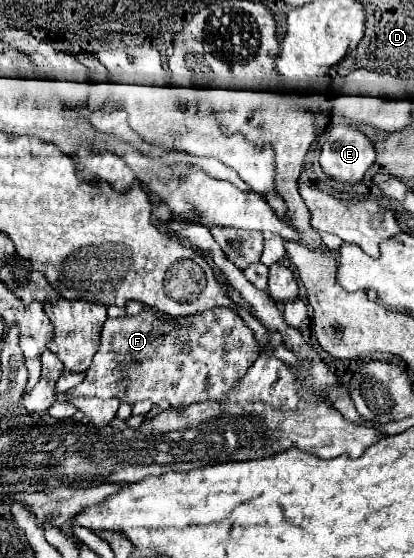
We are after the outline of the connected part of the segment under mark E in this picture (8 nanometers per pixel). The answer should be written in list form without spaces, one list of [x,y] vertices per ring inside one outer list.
[[[340,122],[330,130],[328,138],[330,140],[324,142],[320,152],[322,172],[342,184],[362,182],[364,174],[374,166],[376,160],[376,152],[368,136],[348,122]]]

